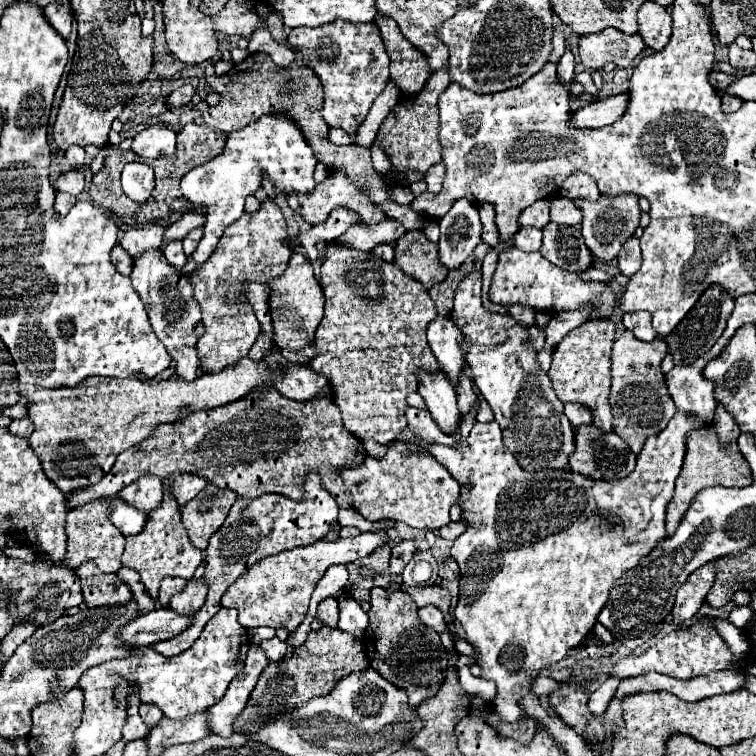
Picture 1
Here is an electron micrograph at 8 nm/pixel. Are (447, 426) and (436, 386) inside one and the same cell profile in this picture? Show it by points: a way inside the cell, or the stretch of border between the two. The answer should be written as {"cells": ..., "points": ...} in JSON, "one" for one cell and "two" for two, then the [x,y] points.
{"cells":"one","points":[[449,411]]}

